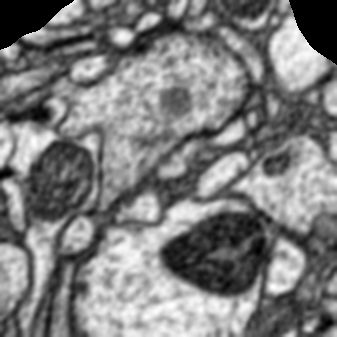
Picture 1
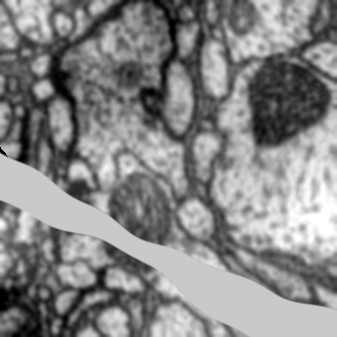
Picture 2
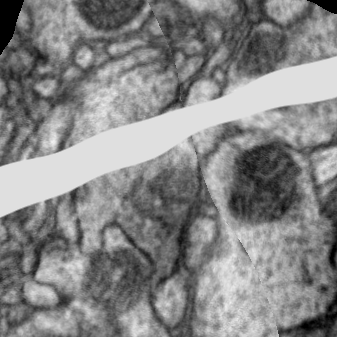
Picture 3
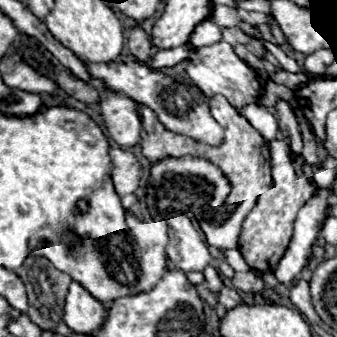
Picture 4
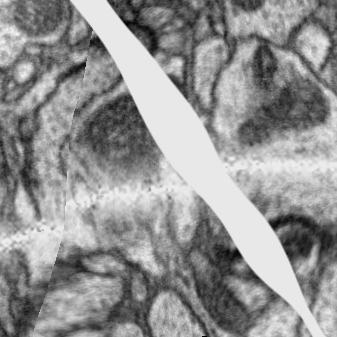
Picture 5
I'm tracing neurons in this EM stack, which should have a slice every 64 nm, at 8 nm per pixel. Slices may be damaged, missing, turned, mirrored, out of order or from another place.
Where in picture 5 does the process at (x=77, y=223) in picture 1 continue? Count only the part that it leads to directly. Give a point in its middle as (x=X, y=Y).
(x=187, y=214)

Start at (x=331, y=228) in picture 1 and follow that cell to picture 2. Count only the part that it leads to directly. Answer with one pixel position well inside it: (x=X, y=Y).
(x=324, y=18)

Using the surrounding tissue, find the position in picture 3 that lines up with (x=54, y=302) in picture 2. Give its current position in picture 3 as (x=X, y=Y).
(x=9, y=308)

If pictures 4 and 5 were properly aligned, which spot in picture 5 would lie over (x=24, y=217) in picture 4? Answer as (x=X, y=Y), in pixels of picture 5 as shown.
(x=322, y=142)

